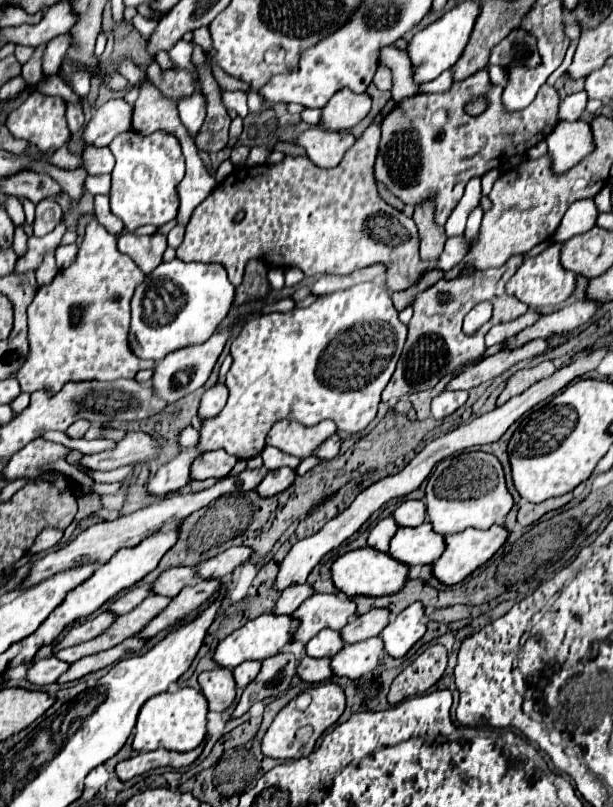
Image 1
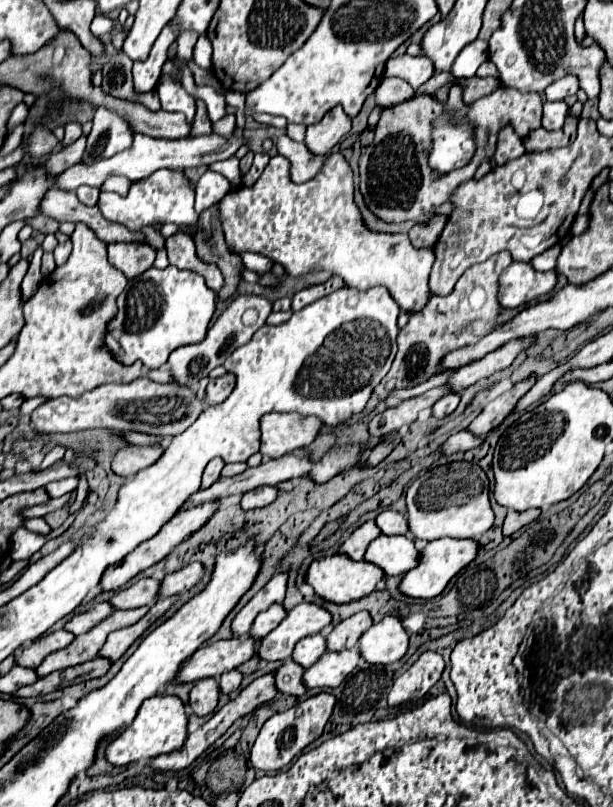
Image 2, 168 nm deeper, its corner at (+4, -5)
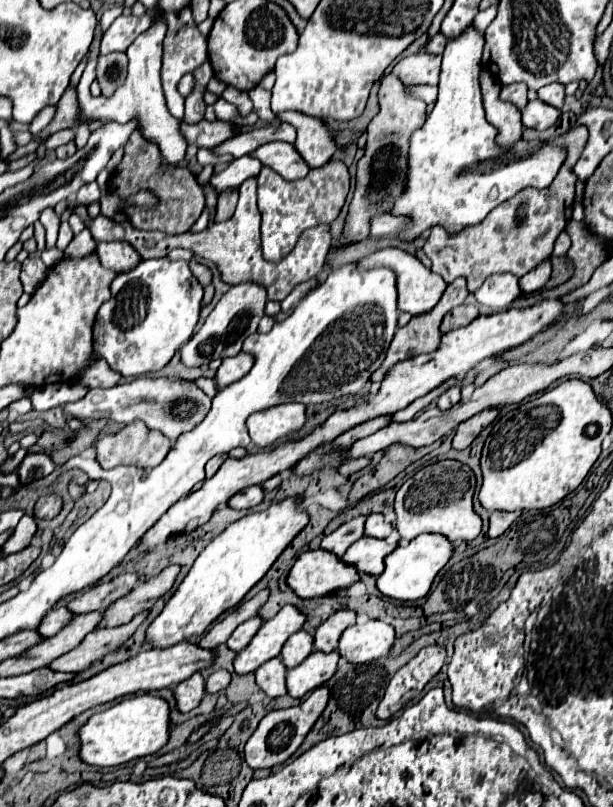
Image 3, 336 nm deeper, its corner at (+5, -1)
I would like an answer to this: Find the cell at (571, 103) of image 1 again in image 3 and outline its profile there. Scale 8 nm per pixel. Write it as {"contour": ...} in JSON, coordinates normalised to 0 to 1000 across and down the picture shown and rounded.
{"contour":[[[881,123],[865,125],[858,138],[852,140],[852,152],[855,157],[868,157],[878,162],[887,162],[900,157],[914,147],[914,138],[894,128],[884,128]]]}

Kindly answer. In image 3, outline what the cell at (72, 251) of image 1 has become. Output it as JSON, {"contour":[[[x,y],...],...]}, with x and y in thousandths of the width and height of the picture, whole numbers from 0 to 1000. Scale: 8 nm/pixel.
{"contour":[[[101,274],[101,279],[98,279],[98,291],[95,291],[95,301],[91,301],[91,306],[98,309],[98,311],[104,311],[108,306],[111,306],[111,301],[117,299],[117,284],[114,284],[114,279],[111,279],[111,274]]]}

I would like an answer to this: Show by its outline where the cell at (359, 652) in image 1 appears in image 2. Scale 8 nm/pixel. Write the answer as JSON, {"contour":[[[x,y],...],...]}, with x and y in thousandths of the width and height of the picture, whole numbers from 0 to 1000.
{"contour":[[[566,804],[556,809],[530,807],[517,822],[511,822],[504,829],[498,829],[491,844],[501,854],[540,854],[550,851],[586,822],[586,807]]]}

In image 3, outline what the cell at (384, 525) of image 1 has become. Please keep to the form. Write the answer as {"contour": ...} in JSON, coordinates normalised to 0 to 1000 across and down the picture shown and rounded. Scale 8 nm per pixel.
{"contour":[[[594,638],[577,641],[574,646],[555,651],[545,660],[532,663],[525,668],[525,675],[522,678],[525,680],[535,680],[538,685],[545,685],[551,690],[558,690],[574,673],[581,673],[584,668],[594,665],[594,648],[597,648],[597,641]]]}

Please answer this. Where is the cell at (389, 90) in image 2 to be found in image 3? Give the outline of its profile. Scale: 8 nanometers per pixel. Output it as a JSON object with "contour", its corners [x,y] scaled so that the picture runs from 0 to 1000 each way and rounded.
{"contour":[[[666,105],[666,115],[672,120],[695,125],[695,128],[711,125],[711,108],[708,105]]]}

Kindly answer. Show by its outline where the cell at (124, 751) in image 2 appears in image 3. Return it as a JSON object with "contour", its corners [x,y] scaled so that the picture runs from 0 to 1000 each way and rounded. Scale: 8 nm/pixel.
{"contour":[[[245,859],[219,861],[183,874],[170,884],[150,886],[147,893],[131,903],[131,916],[131,938],[147,948],[183,950],[248,936],[261,931],[277,916],[277,874],[271,866]]]}

